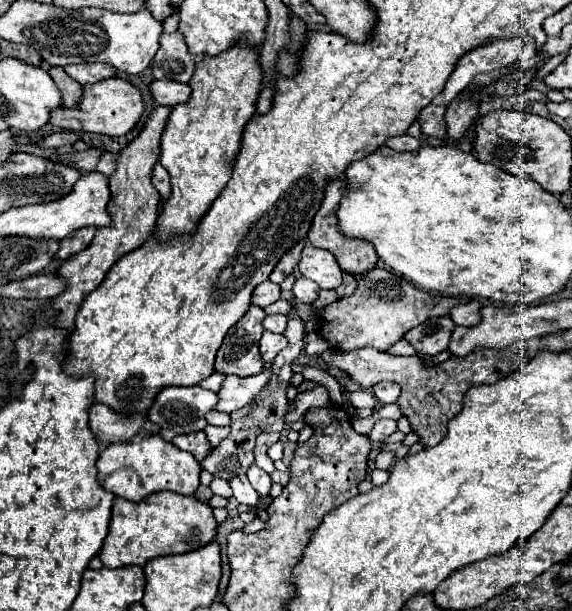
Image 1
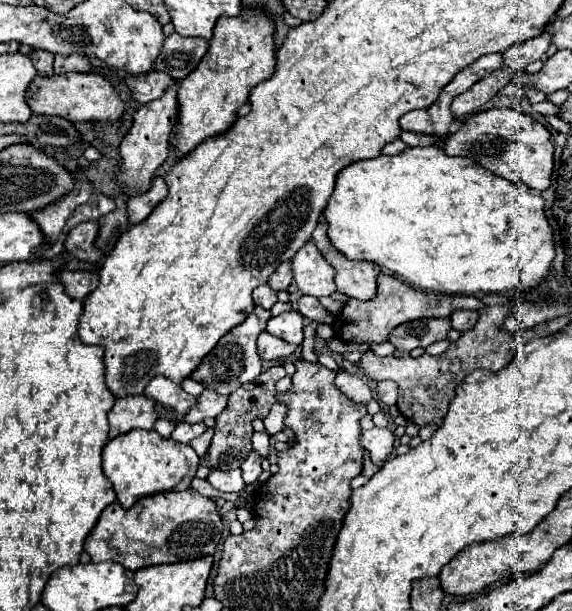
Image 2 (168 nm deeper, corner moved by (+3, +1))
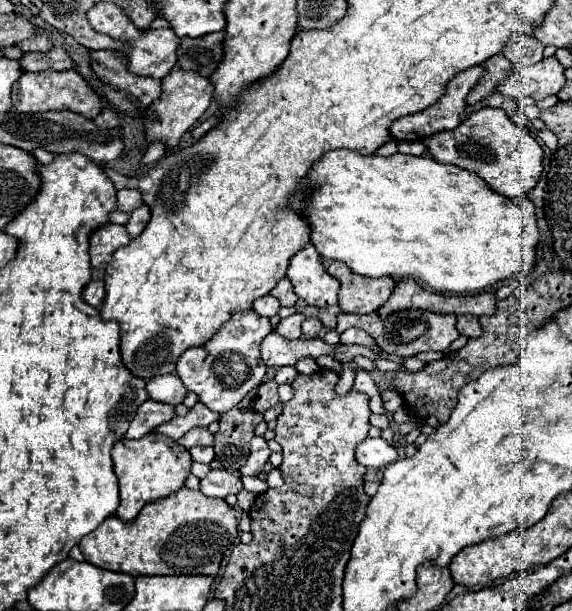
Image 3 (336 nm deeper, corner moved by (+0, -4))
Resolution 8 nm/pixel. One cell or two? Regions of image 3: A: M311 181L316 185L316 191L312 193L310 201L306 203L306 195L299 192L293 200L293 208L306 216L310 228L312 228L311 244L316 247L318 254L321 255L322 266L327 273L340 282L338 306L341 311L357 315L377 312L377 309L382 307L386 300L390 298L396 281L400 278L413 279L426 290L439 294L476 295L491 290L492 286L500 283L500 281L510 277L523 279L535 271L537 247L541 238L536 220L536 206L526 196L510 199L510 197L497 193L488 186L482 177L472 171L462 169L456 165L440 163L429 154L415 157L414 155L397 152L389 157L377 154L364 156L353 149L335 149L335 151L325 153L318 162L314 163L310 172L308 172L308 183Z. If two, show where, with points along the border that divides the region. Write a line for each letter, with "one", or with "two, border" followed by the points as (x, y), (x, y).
A: two, border (321, 258), (339, 260), (358, 274), (373, 277), (386, 275), (391, 276), (395, 281)

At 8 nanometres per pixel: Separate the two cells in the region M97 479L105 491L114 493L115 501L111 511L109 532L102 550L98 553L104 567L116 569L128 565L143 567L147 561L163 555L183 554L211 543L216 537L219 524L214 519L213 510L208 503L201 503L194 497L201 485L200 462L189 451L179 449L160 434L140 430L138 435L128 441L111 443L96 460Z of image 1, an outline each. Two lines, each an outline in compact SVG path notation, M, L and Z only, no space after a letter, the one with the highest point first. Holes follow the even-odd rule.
M140 430L138 435L128 441L111 443L96 460L97 479L105 491L114 493L115 497L123 497L127 501L143 501L152 493L164 490L182 496L194 496L201 485L200 462L189 451L179 449L168 442L160 434Z
M167 490L152 493L139 502L115 497L109 532L98 557L104 567L110 569L128 565L143 567L156 557L200 549L215 539L219 528L212 511L208 503L201 503L194 496L182 496Z

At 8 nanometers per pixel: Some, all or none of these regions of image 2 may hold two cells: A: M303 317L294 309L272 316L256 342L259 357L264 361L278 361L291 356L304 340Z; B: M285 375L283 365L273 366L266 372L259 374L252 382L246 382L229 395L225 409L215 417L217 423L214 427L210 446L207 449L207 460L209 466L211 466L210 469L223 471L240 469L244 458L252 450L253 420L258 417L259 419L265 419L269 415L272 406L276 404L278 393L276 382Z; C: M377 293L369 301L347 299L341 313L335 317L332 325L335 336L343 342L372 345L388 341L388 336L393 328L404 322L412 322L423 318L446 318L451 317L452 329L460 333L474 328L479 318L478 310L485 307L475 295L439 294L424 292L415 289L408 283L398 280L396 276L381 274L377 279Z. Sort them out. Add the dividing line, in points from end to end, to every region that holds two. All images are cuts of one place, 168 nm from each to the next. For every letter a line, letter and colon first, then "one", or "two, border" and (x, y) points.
A: two, border (265, 331), (281, 337), (296, 346)
B: one
C: two, border (477, 311), (468, 308), (456, 309), (450, 316)

